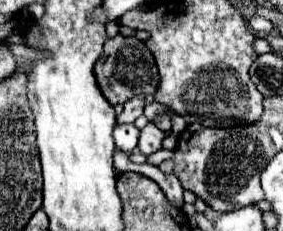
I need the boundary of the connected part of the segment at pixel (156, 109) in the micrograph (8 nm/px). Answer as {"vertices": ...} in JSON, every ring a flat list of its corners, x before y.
{"vertices":[[150,103,150,105,145,106,144,115,148,117,150,121,154,121,154,119,160,117,160,115,170,115,170,111,168,111,168,107,162,105,162,103]]}

